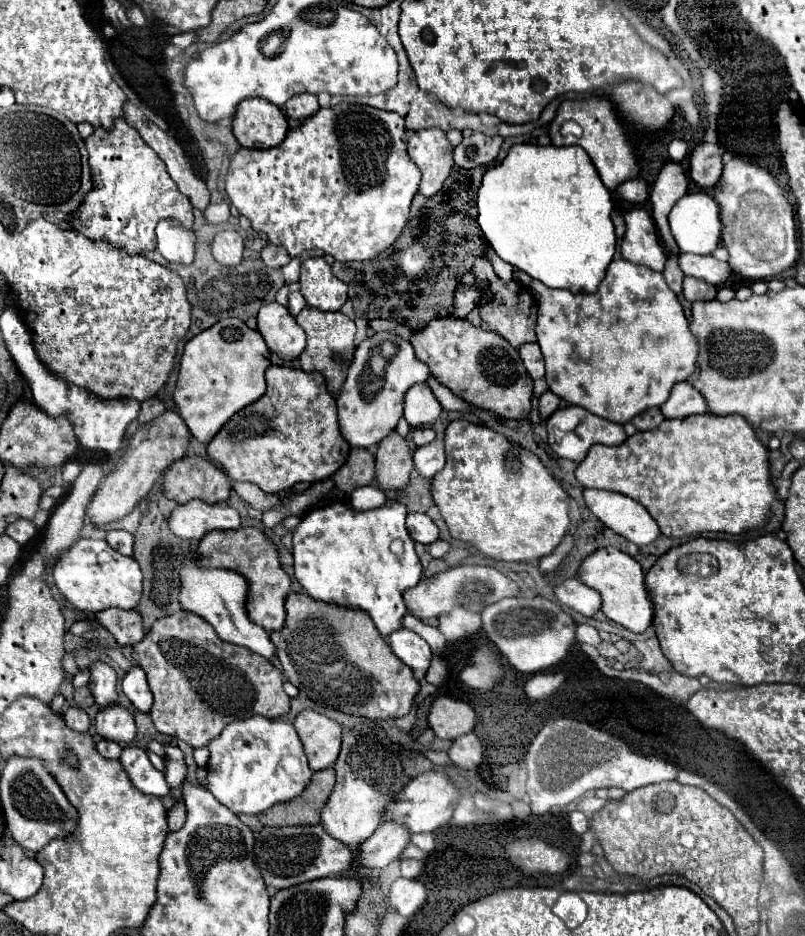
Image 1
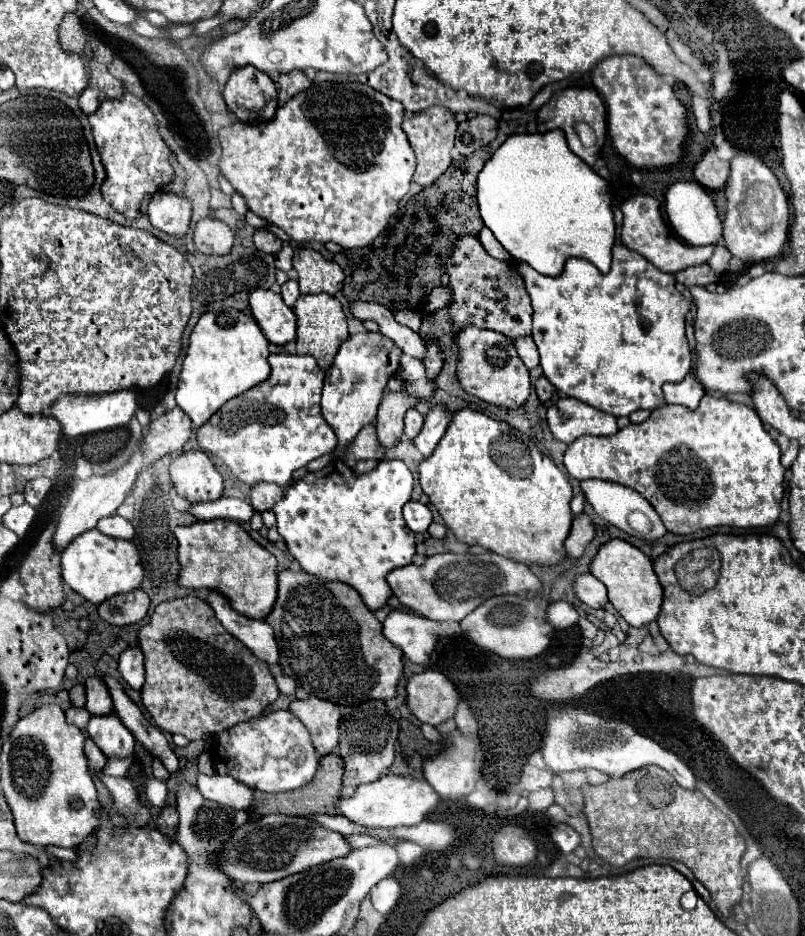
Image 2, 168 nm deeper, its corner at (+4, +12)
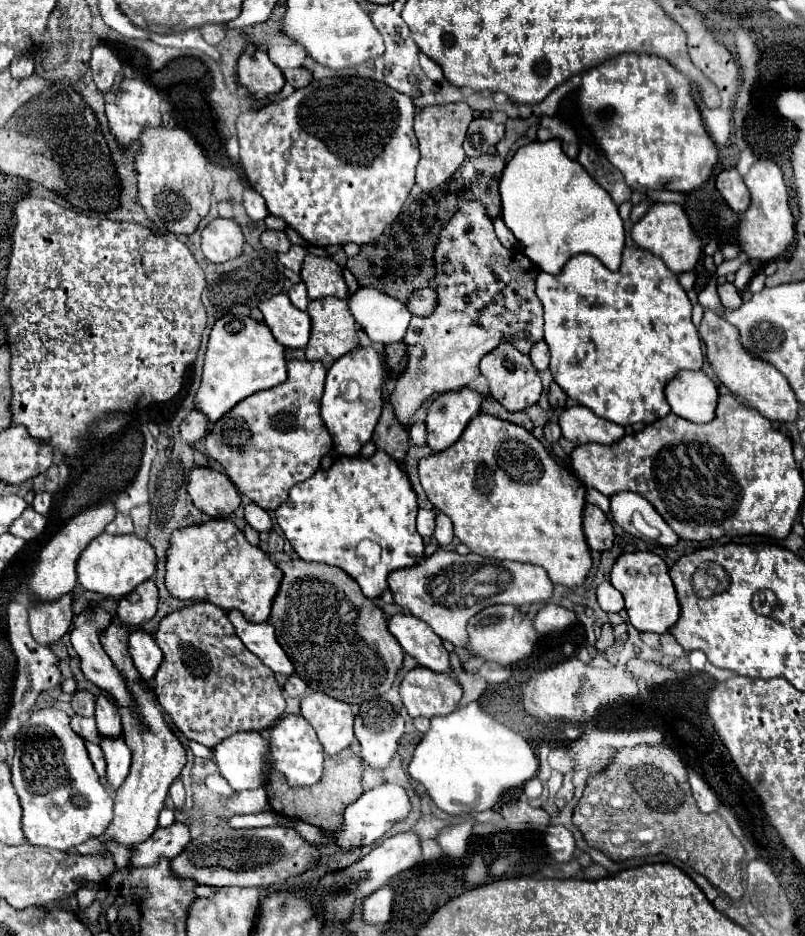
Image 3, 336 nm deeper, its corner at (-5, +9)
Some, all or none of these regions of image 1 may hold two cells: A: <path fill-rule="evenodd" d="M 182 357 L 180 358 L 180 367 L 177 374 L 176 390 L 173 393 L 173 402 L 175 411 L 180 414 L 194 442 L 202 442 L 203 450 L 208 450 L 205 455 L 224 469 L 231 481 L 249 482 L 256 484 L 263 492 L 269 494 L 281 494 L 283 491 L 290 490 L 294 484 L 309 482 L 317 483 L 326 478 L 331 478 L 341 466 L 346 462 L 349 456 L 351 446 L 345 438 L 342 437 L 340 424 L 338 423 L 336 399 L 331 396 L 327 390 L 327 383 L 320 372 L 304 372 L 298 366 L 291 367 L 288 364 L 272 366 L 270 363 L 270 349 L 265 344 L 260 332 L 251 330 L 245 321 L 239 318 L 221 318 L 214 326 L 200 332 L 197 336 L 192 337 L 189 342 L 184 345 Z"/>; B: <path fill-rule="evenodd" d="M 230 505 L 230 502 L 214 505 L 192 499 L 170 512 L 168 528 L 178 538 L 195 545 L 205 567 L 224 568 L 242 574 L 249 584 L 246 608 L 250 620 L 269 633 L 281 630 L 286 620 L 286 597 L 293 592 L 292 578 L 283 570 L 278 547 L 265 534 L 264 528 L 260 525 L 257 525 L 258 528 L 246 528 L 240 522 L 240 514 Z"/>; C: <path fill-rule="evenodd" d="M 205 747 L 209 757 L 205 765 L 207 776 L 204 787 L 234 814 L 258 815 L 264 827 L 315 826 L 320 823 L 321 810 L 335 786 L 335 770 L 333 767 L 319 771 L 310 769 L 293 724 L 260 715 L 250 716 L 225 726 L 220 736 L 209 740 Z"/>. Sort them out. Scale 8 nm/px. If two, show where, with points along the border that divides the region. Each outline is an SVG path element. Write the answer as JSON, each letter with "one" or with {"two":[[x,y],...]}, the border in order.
{"A":{"two":[[271,365],[264,373],[265,392],[251,403],[242,407],[203,446]]},"B":{"two":[[243,525],[233,529],[208,531],[194,544]]},"C":{"two":[[313,771],[309,781],[298,795],[288,801],[275,803],[258,815]]}}

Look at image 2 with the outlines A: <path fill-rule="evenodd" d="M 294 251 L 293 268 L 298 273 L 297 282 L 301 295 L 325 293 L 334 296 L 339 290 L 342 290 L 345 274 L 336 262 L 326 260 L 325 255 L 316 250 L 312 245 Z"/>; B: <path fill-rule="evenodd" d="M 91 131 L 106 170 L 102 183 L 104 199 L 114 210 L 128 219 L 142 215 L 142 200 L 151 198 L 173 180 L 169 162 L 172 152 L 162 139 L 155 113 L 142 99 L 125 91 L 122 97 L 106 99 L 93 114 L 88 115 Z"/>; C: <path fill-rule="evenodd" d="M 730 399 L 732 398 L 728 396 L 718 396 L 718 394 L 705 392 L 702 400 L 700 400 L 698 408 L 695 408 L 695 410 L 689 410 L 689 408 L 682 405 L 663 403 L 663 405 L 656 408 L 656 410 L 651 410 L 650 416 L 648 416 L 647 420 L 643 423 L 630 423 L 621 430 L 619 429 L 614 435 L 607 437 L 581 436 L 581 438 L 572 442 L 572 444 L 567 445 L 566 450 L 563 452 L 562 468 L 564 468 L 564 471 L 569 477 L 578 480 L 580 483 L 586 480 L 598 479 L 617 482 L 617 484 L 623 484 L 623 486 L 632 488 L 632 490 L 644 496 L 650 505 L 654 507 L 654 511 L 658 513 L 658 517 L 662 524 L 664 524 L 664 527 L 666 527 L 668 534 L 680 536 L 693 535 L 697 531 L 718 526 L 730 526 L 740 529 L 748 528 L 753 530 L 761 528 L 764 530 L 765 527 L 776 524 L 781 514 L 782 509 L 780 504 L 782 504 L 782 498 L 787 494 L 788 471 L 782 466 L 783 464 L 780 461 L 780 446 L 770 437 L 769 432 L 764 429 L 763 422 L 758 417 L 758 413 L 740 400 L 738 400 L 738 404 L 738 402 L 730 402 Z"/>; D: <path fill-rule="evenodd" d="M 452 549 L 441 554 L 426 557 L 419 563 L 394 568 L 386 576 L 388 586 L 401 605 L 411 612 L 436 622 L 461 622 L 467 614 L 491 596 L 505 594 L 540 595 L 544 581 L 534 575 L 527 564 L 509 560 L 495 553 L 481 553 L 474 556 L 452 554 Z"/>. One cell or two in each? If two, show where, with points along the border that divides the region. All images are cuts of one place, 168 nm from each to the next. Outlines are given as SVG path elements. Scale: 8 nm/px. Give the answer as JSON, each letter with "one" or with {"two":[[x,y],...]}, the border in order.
{"A":"one","B":"one","C":"one","D":"one"}

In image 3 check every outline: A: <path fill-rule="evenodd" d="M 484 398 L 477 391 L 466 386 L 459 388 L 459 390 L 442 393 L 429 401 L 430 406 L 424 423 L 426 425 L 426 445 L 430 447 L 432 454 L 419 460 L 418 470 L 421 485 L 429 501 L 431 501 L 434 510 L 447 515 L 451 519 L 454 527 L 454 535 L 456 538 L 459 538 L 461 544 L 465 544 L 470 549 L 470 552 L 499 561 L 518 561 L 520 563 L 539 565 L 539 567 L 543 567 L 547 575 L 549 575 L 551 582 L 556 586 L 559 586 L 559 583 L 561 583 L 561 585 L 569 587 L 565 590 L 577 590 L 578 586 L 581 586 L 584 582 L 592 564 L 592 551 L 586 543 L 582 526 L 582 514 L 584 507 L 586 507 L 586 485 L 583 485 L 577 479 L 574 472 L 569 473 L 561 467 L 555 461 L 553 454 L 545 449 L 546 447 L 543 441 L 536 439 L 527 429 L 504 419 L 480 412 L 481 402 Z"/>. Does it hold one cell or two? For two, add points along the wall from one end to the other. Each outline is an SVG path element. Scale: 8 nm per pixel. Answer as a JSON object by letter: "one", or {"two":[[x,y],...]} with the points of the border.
{"A":{"two":[[480,412],[467,423],[462,433],[452,444],[439,452],[432,453]]}}

